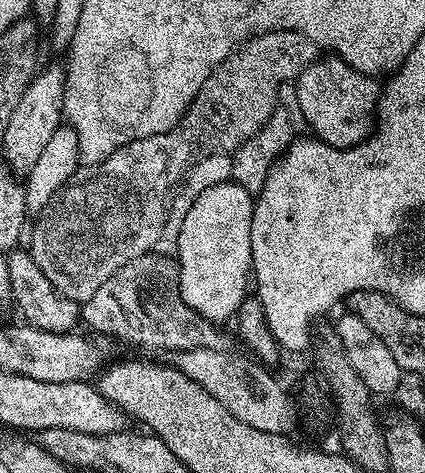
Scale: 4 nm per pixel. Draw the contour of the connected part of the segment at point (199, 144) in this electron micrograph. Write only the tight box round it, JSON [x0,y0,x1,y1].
[31,31,319,304]

